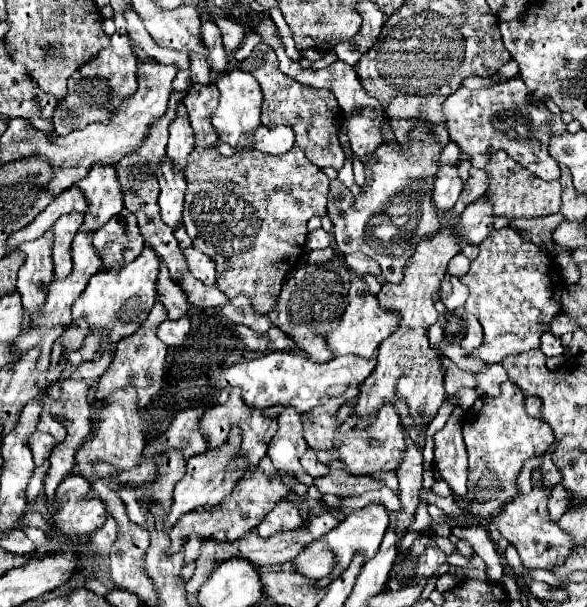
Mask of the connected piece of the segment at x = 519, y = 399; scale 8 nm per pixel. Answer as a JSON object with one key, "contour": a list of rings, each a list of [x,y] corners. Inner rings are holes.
{"contour":[[[502,384],[502,394],[496,398],[480,396],[464,414],[464,444],[468,452],[468,492],[464,496],[464,510],[472,516],[488,520],[496,516],[506,502],[510,502],[516,490],[516,478],[524,462],[532,456],[542,456],[554,442],[554,432],[546,422],[526,414],[526,396],[512,384]]]}

